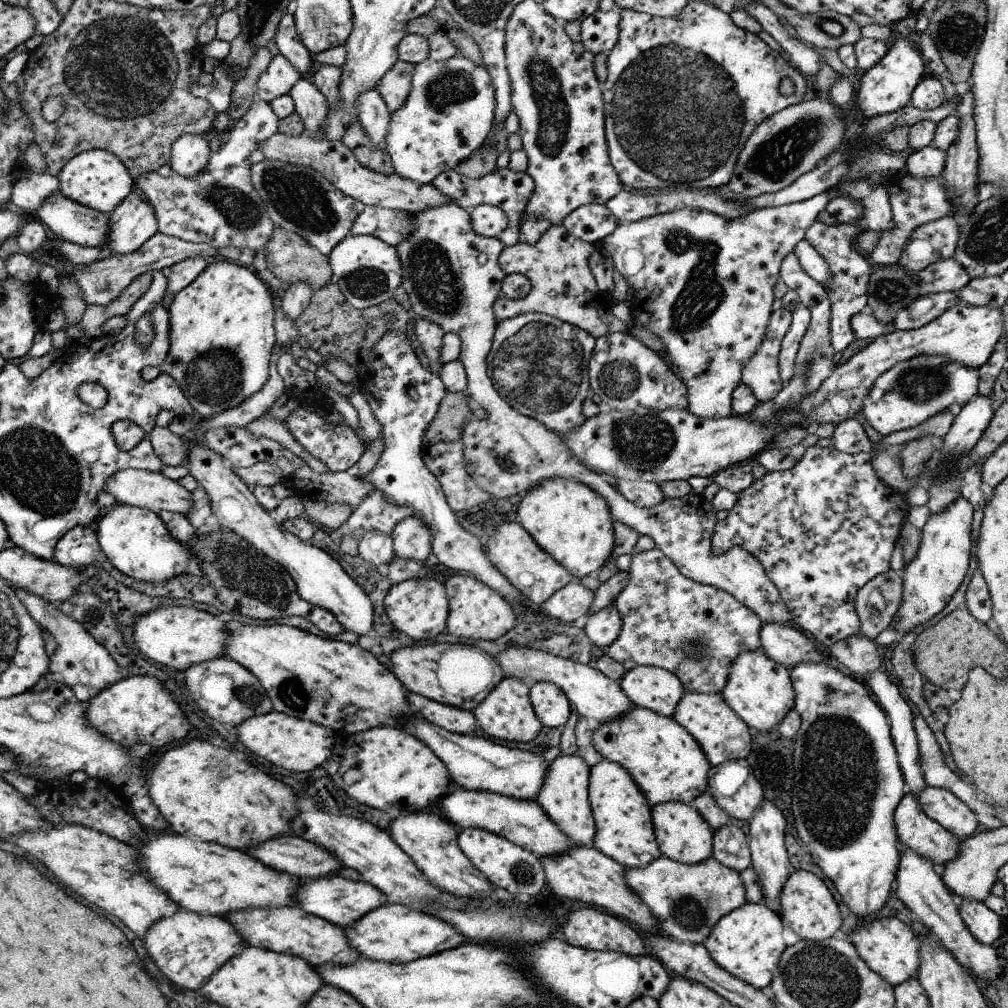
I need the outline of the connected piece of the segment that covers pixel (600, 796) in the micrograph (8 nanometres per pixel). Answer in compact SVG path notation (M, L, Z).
M602 759L591 767L590 804L595 820L593 846L623 867L644 868L661 857L652 820L652 804L634 782L630 773L618 763Z

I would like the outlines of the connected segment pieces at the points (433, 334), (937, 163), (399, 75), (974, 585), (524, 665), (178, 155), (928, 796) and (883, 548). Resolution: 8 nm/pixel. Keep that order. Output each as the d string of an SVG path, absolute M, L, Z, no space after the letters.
M422 317L415 320L414 334L420 344L416 347L421 354L425 365L432 373L438 374L441 369L442 362L440 360L440 352L443 346L444 330L435 322L423 319Z
M932 144L915 151L907 158L907 170L913 177L938 177L943 172L947 154Z
M398 59L379 80L377 89L391 113L398 110L406 102L411 91L414 69L415 66L411 62Z
M976 569L969 580L965 594L965 605L969 613L980 622L988 622L993 617L993 602L990 591L980 569Z
M512 645L499 652L495 659L501 666L501 671L506 677L516 677L528 684L546 681L553 682L564 691L570 704L580 712L580 716L586 717L594 724L606 723L628 713L633 704L622 690L619 681L608 678L597 668L588 663L570 660L551 652L525 647L524 645Z
M184 135L171 146L171 161L174 173L186 178L203 173L211 158L209 136Z
M928 785L916 798L928 818L939 822L960 840L982 829L976 814L948 789Z
M816 445L807 447L800 462L783 471L767 471L762 478L748 486L746 490L737 493L737 501L733 509L728 511L724 520L714 523L714 530L711 535L711 547L714 555L723 555L731 548L739 546L747 550L762 565L768 578L779 590L781 600L785 602L791 616L792 624L810 636L823 650L831 647L844 638L851 637L860 632L861 622L855 609L855 598L857 592L875 576L885 573L890 569L890 557L894 552L895 544L901 537L900 530L904 518L910 513L910 506L904 500L902 494L892 490L884 481L879 479L874 472L871 458L872 453L846 454L832 447L820 448Z

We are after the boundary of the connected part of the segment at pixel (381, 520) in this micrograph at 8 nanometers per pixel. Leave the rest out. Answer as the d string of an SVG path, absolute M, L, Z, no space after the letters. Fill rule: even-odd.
M376 489L354 508L343 531L355 534L358 539L371 530L391 534L396 524L414 514L413 506L402 506L390 502L382 490Z

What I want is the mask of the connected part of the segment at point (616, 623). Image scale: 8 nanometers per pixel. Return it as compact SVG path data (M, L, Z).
M610 605L588 616L583 631L597 648L610 646L618 638L622 628L619 610Z

